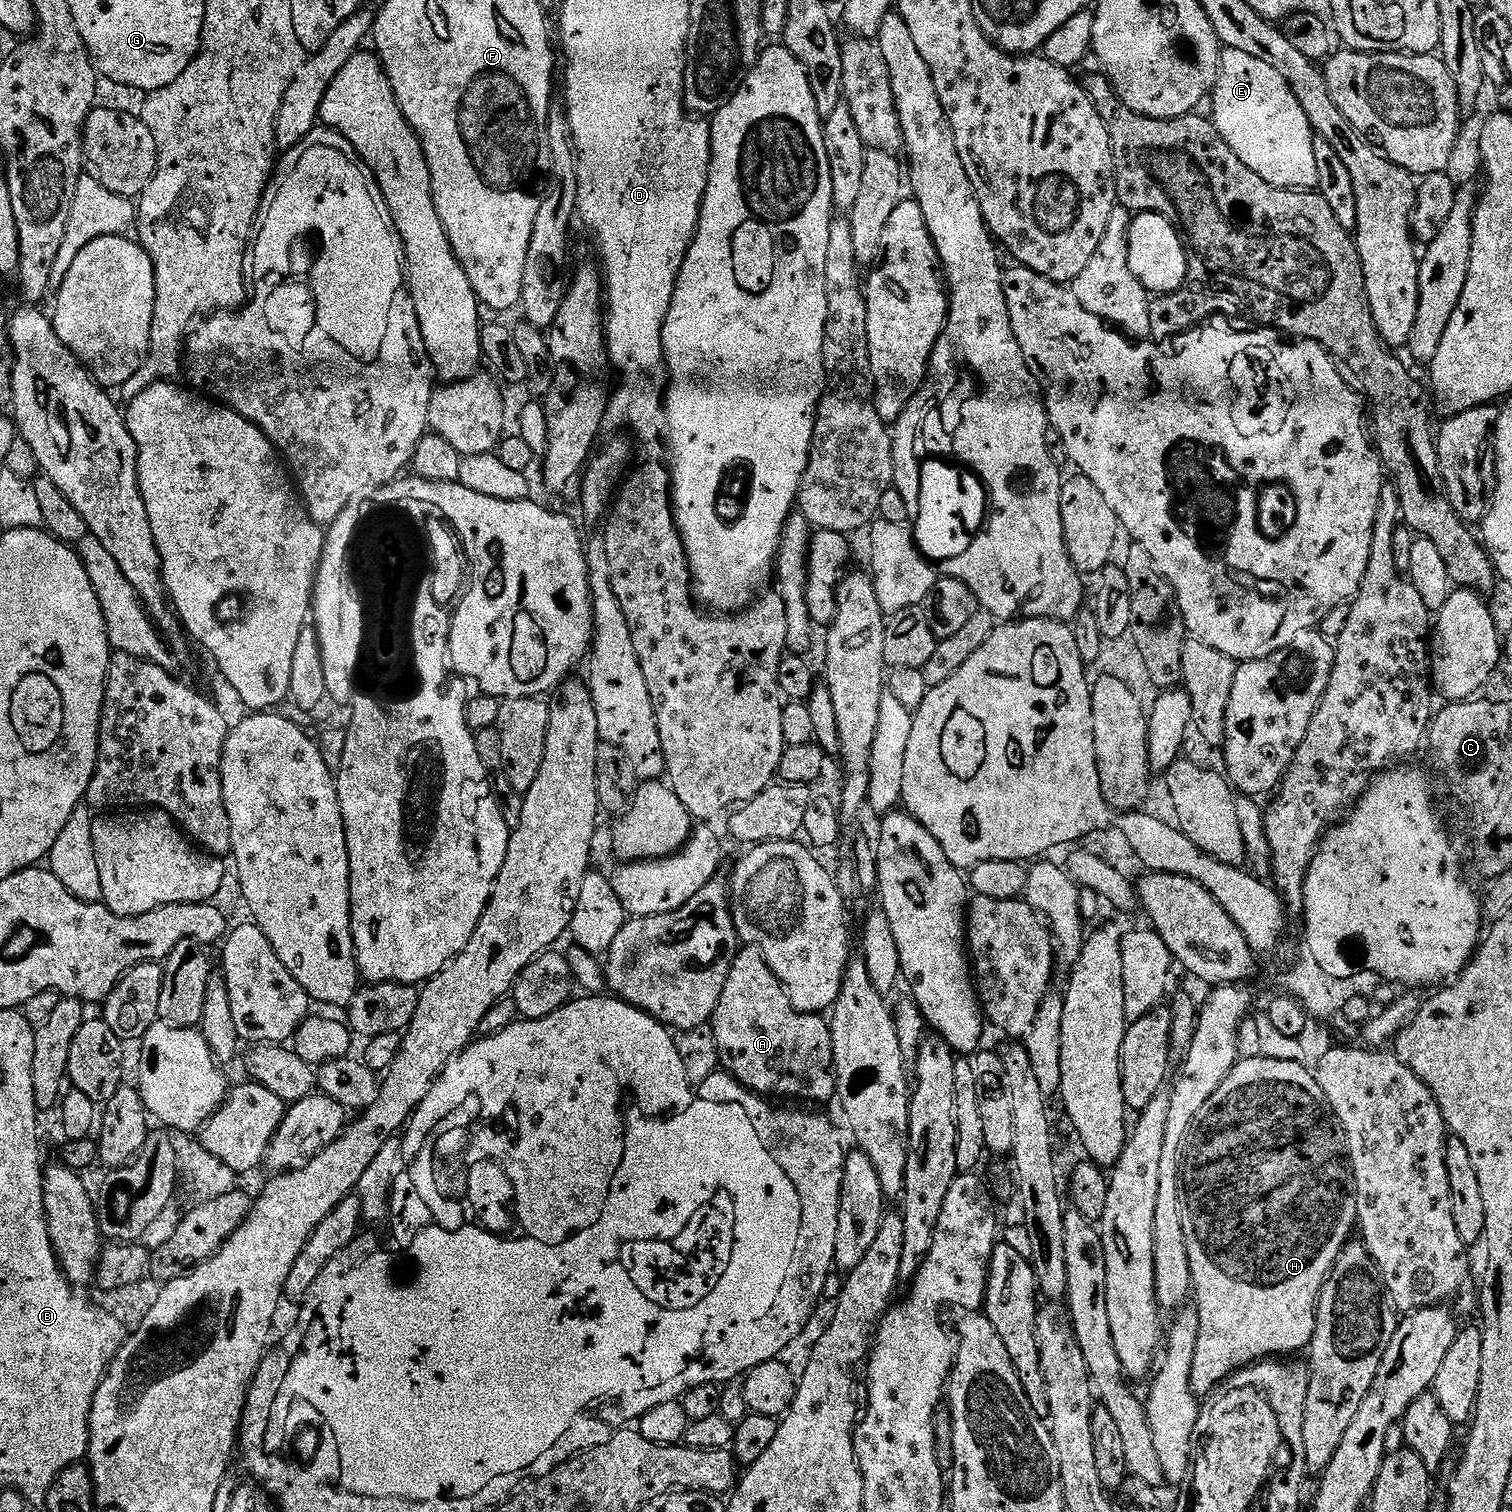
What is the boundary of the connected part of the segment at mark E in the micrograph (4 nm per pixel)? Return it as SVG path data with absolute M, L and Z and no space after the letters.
M1224 48L1220 54L1220 73L1210 96L1211 104L1211 121L1230 150L1234 150L1234 154L1238 154L1258 178L1279 188L1316 188L1318 166L1314 162L1316 136L1312 124L1294 90L1274 66L1242 50Z

